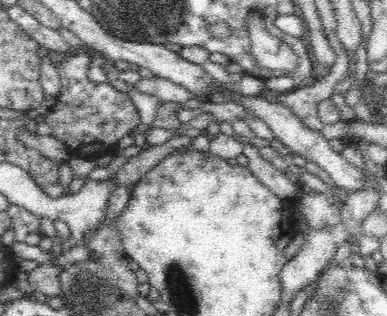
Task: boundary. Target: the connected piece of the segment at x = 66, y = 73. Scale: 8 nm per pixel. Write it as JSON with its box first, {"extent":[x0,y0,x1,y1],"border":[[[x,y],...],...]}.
{"extent":[44,48,141,153],"border":[[[84,48],[68,54],[70,57],[56,66],[62,81],[60,94],[54,99],[56,104],[50,113],[44,116],[51,128],[50,136],[64,143],[68,152],[82,147],[92,149],[94,145],[100,153],[104,153],[122,138],[132,135],[141,123],[139,112],[130,95],[121,93],[106,81],[95,83],[89,79],[93,51]]]}

